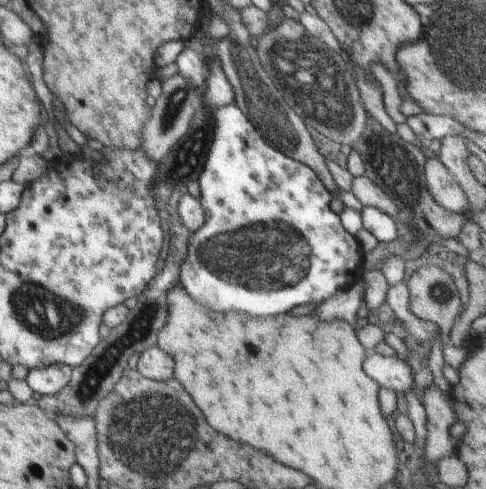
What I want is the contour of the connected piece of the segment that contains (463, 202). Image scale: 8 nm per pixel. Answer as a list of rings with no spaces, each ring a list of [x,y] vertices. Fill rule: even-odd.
[[[438,156],[425,160],[423,175],[430,194],[440,206],[464,214],[468,206],[465,192]]]

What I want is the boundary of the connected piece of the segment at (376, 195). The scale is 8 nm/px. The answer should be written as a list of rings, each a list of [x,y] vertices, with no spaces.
[[[366,176],[353,177],[351,192],[363,204],[364,207],[376,207],[382,212],[394,218],[399,213],[399,206],[395,200],[384,192],[373,179]]]

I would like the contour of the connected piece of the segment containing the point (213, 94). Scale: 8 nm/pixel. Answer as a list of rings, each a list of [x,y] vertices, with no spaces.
[[[217,57],[210,59],[210,71],[208,72],[207,82],[205,82],[206,96],[204,106],[219,108],[235,102],[235,92],[228,82],[227,76],[221,67]]]

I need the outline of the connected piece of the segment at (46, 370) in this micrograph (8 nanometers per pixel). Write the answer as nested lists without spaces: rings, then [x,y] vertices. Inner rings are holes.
[[[50,365],[39,369],[29,369],[25,381],[33,392],[51,398],[70,382],[72,371],[73,367],[68,365]]]

